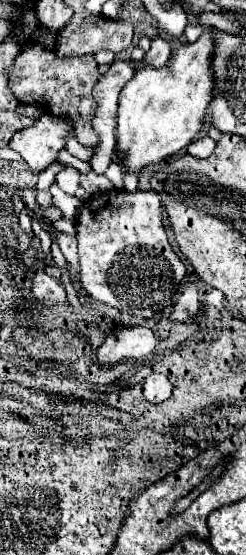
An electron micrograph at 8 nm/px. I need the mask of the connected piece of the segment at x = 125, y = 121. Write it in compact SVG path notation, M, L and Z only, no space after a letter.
M205 29L195 43L175 45L171 61L163 69L143 67L123 87L119 95L119 117L117 117L117 155L123 157L125 169L129 173L139 173L143 167L175 155L177 151L187 147L191 139L199 133L207 105L213 97L209 61L211 61L211 31Z

